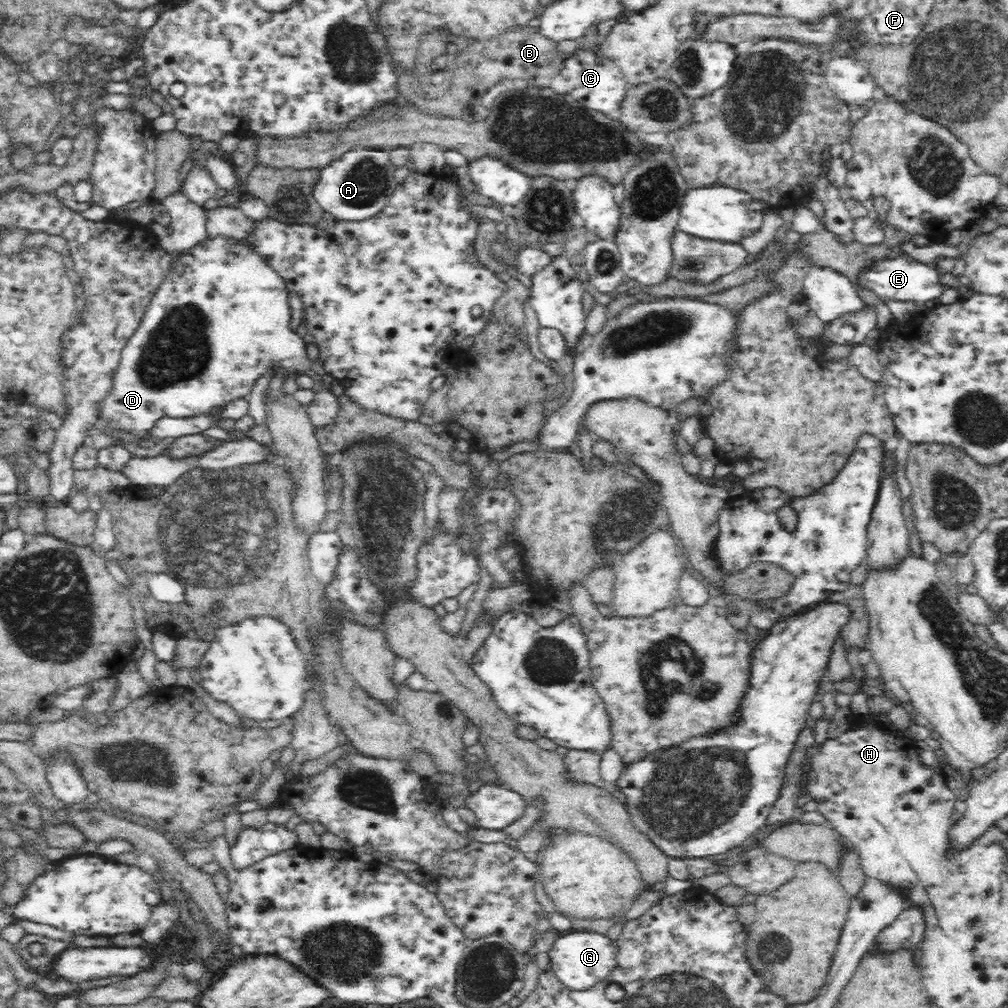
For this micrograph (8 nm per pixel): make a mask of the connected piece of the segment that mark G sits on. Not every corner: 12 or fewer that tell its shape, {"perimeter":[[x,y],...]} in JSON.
{"perimeter":[[595,931],[557,936],[547,951],[572,990],[606,980],[619,946]]}

